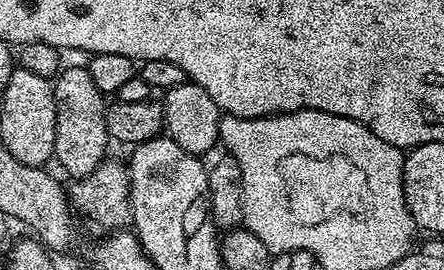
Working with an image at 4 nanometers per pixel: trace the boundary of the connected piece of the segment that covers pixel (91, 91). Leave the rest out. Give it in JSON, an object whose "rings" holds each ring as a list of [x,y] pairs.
{"rings":[[[65,67],[55,77],[52,89],[56,103],[56,129],[54,130],[54,160],[60,163],[72,178],[90,174],[106,159],[110,139],[106,126],[106,96],[94,86],[87,67]]]}

